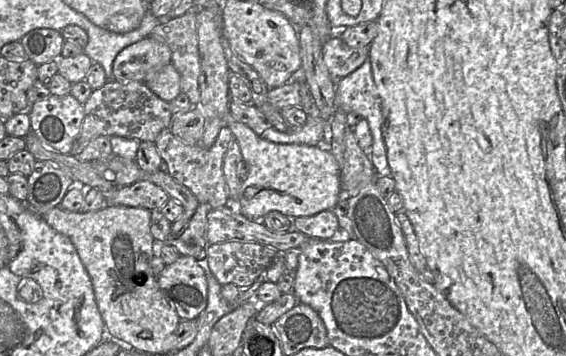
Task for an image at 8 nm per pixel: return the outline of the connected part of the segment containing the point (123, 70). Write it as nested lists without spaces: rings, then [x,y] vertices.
[[[147,36],[118,53],[113,62],[113,79],[145,83],[170,63],[170,48],[165,43]]]

